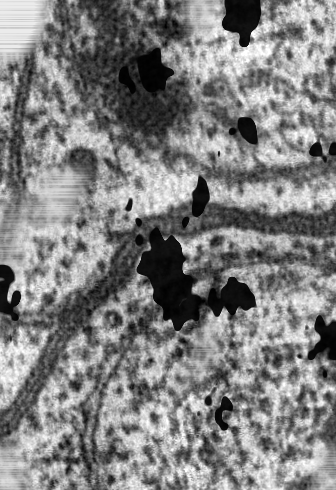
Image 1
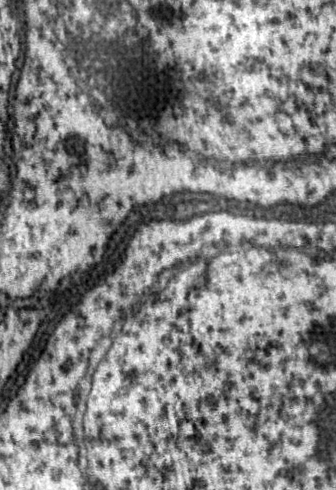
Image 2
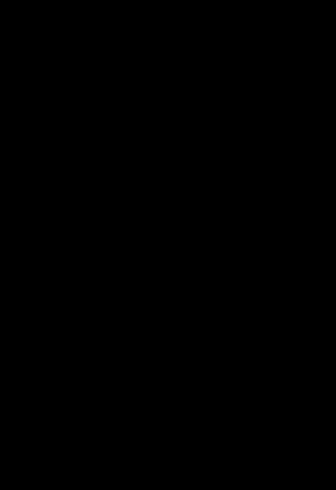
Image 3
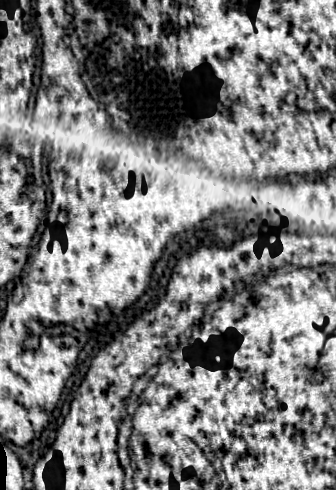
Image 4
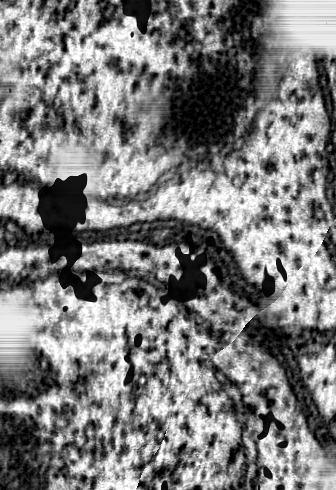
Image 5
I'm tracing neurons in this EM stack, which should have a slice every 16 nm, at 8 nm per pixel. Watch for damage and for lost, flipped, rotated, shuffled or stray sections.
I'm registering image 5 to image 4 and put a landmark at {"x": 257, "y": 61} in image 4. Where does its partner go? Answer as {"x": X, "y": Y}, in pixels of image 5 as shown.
{"x": 94, "y": 75}

